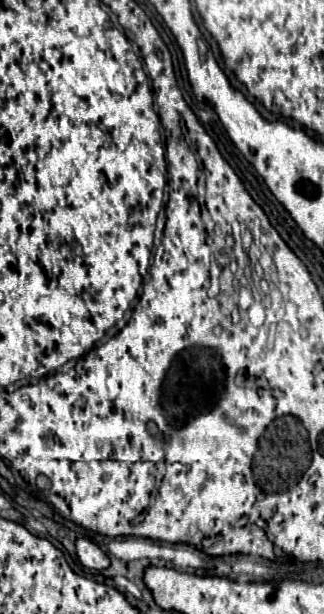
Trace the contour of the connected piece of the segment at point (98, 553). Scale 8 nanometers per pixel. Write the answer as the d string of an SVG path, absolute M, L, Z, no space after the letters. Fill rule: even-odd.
M78 539L76 541L76 553L78 553L84 567L106 569L106 553L98 545L94 545L92 541Z

